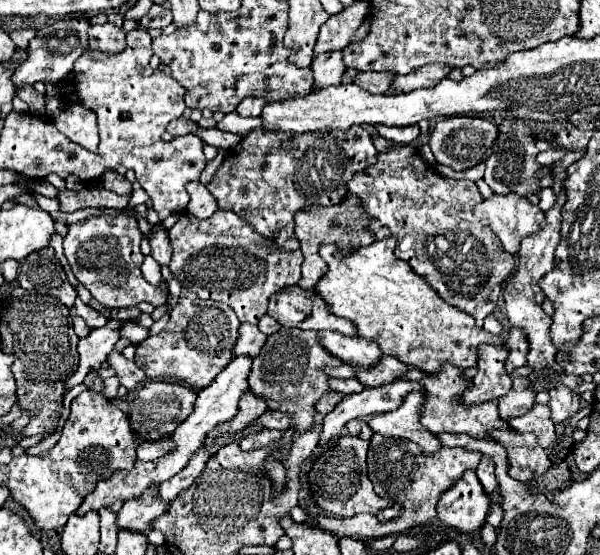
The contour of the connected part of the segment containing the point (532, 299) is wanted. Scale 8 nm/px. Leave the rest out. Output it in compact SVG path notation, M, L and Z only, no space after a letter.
M576 150L576 152L568 152L558 164L554 164L554 178L556 178L556 184L552 186L558 200L556 200L556 206L552 210L546 212L546 228L536 232L536 236L528 236L522 240L520 244L520 252L518 252L518 266L514 270L514 274L508 278L506 282L506 288L504 288L504 300L506 300L506 316L510 320L512 326L520 328L524 332L524 336L528 338L528 344L530 344L530 350L528 350L528 366L532 368L532 374L530 374L530 384L532 384L532 390L534 392L542 392L542 390L550 390L552 386L556 384L564 384L568 388L572 388L576 394L582 394L582 386L584 386L584 380L582 376L574 376L574 374L566 374L564 368L556 362L556 346L552 344L550 336L548 336L548 328L552 324L550 316L542 310L542 302L544 302L544 292L542 288L538 286L538 280L550 272L554 268L554 250L560 242L560 222L562 222L562 216L560 216L560 208L564 204L564 186L562 186L562 180L566 176L566 168L570 164L574 164L576 160L580 160L580 156L584 156L584 150Z

